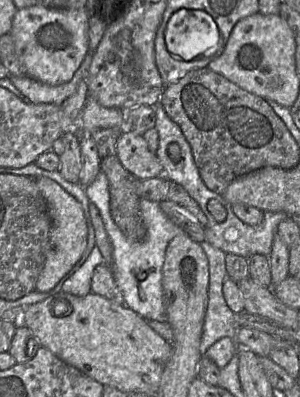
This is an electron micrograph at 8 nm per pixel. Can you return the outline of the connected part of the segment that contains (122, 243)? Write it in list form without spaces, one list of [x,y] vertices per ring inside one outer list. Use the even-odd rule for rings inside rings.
[[[101,170],[95,180],[85,187],[86,195],[96,205],[101,214],[104,227],[113,247],[110,269],[119,290],[124,297],[124,305],[135,311],[145,320],[167,321],[164,293],[162,288],[162,269],[169,242],[185,231],[174,224],[161,210],[160,202],[140,200],[140,209],[147,226],[146,237],[139,242],[131,242],[115,224],[110,213],[109,182]]]

